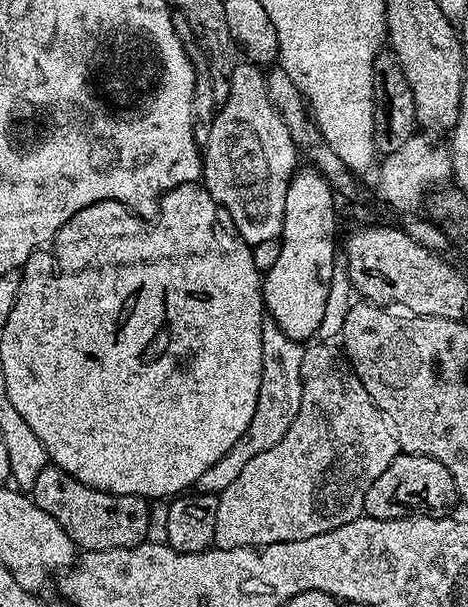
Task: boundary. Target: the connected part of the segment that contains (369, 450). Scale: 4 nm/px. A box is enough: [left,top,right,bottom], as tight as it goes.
[214,341,400,550]

